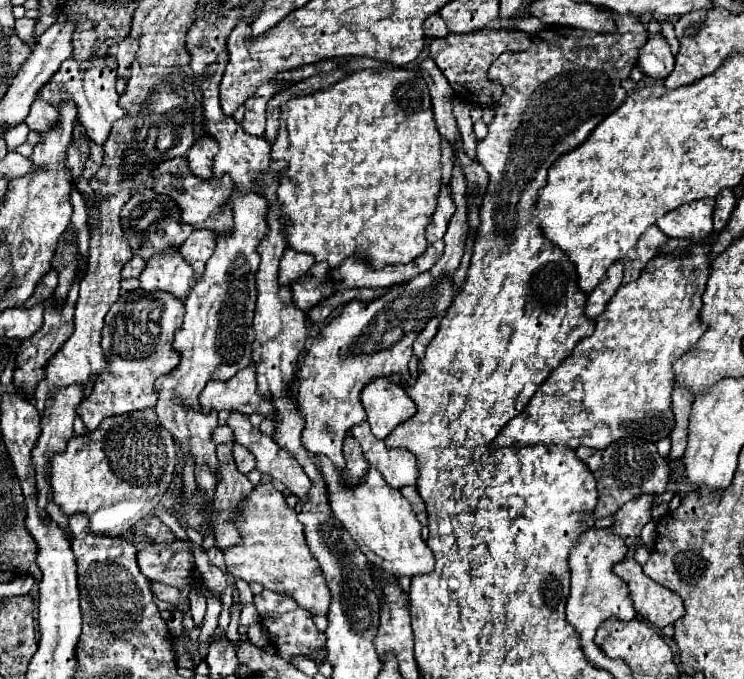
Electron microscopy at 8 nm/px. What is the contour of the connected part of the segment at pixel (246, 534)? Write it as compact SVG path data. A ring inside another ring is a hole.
M268 481L252 489L252 493L240 503L234 513L234 523L240 531L240 543L224 549L224 561L230 575L244 581L258 581L270 591L290 593L300 607L326 615L330 593L318 561L310 555L306 545L304 527L296 517L296 511L286 505L284 495Z

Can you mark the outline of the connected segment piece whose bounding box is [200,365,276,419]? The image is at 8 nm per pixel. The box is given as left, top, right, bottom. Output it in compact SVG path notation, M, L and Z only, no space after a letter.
M248 365L246 369L238 371L228 381L208 383L200 393L200 409L204 413L226 409L226 411L238 411L244 415L260 413L270 419L276 417L272 401L256 393L254 365Z

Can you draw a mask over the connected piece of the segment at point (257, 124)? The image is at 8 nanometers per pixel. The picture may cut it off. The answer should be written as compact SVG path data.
M268 85L258 87L258 91L244 103L246 107L246 115L242 121L242 127L248 135L256 135L262 137L264 135L264 127L266 127L266 103L270 101L270 97L274 95L274 89L268 89Z

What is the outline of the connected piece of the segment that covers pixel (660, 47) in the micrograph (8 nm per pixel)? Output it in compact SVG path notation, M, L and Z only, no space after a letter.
M662 33L648 39L644 47L638 51L636 59L640 71L652 79L666 79L674 69L674 55L670 53L670 45L662 37Z

